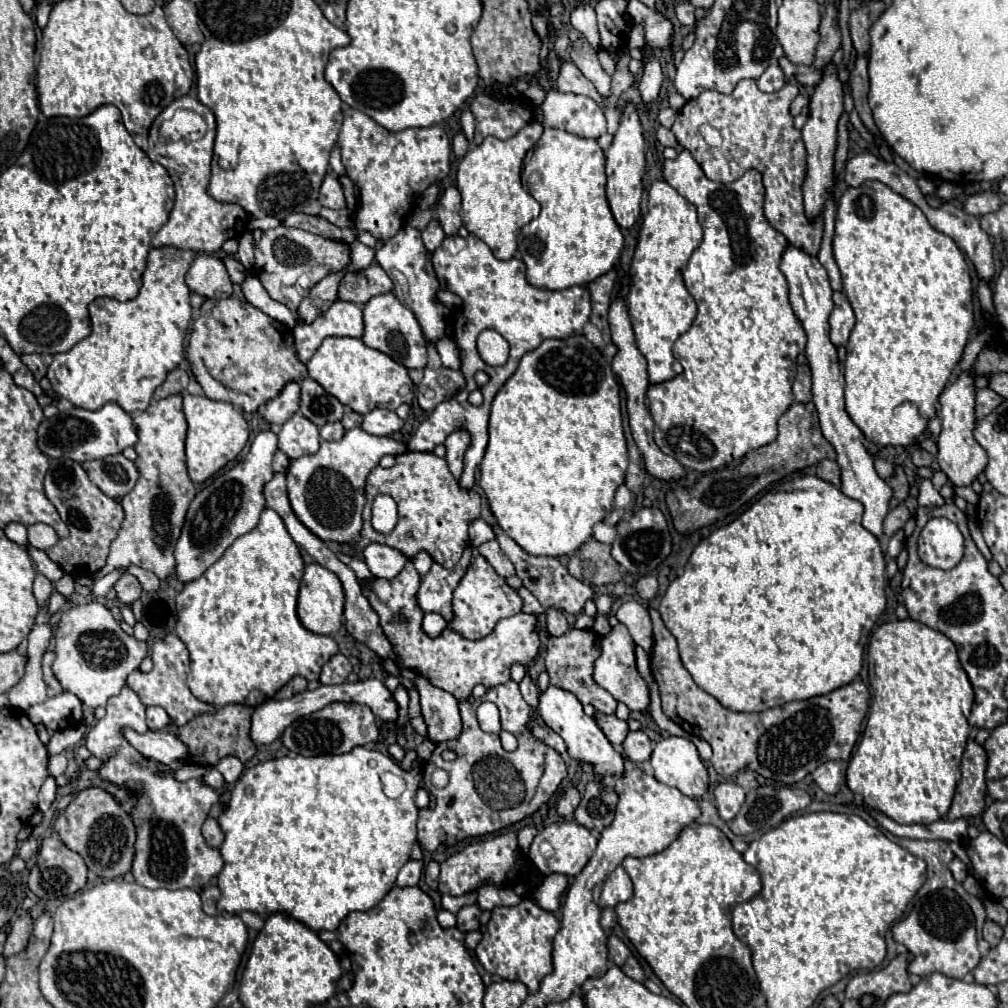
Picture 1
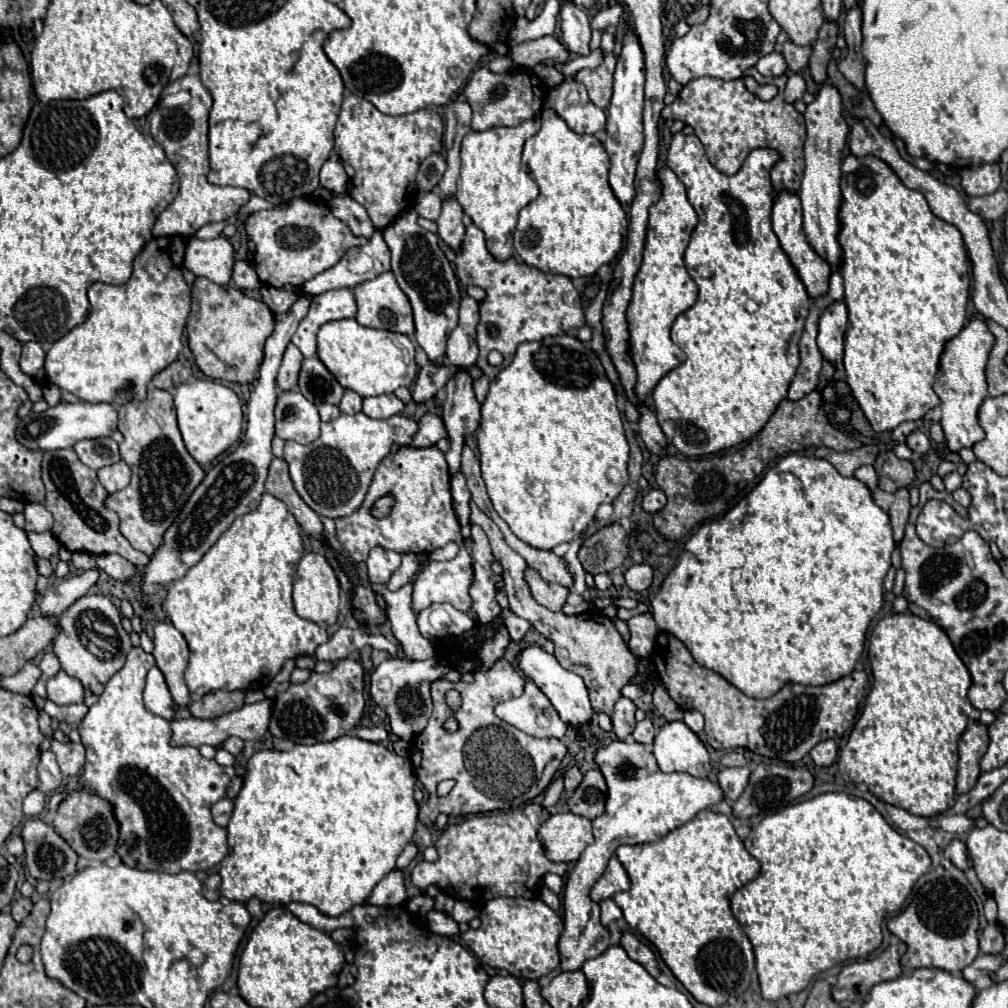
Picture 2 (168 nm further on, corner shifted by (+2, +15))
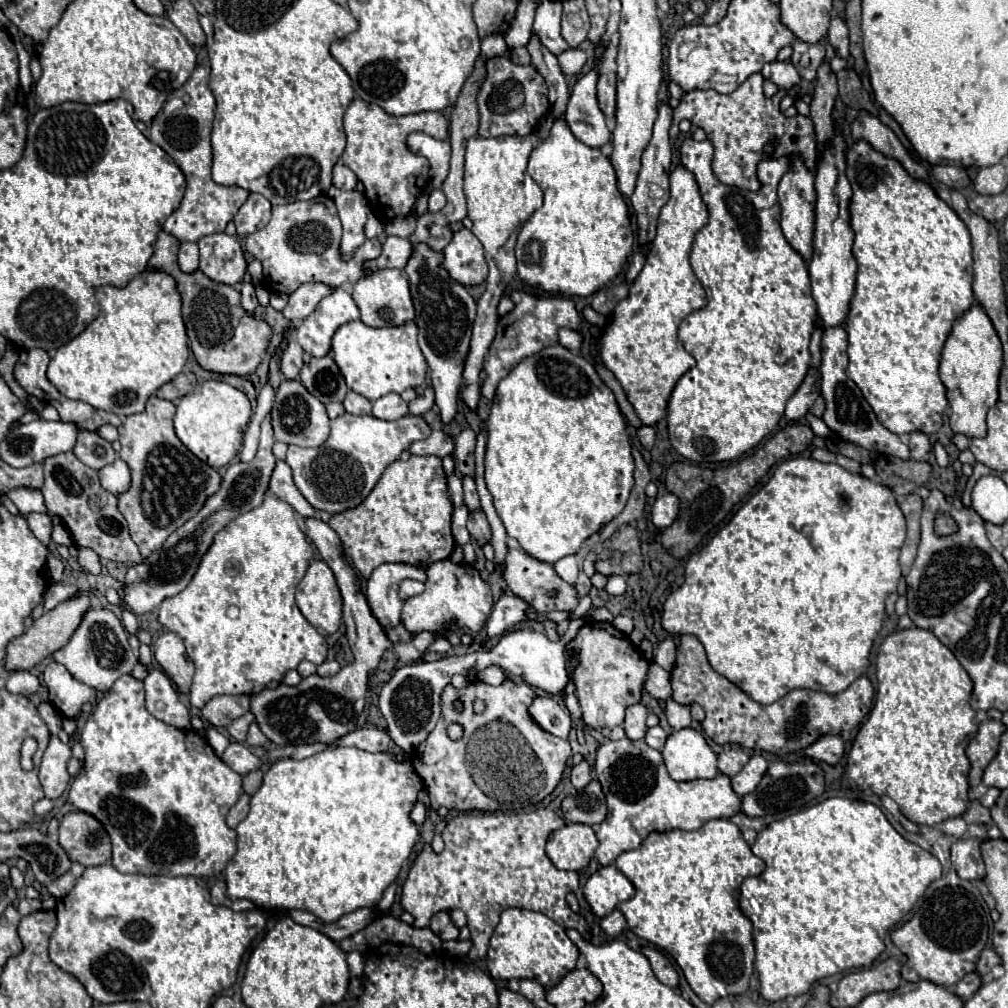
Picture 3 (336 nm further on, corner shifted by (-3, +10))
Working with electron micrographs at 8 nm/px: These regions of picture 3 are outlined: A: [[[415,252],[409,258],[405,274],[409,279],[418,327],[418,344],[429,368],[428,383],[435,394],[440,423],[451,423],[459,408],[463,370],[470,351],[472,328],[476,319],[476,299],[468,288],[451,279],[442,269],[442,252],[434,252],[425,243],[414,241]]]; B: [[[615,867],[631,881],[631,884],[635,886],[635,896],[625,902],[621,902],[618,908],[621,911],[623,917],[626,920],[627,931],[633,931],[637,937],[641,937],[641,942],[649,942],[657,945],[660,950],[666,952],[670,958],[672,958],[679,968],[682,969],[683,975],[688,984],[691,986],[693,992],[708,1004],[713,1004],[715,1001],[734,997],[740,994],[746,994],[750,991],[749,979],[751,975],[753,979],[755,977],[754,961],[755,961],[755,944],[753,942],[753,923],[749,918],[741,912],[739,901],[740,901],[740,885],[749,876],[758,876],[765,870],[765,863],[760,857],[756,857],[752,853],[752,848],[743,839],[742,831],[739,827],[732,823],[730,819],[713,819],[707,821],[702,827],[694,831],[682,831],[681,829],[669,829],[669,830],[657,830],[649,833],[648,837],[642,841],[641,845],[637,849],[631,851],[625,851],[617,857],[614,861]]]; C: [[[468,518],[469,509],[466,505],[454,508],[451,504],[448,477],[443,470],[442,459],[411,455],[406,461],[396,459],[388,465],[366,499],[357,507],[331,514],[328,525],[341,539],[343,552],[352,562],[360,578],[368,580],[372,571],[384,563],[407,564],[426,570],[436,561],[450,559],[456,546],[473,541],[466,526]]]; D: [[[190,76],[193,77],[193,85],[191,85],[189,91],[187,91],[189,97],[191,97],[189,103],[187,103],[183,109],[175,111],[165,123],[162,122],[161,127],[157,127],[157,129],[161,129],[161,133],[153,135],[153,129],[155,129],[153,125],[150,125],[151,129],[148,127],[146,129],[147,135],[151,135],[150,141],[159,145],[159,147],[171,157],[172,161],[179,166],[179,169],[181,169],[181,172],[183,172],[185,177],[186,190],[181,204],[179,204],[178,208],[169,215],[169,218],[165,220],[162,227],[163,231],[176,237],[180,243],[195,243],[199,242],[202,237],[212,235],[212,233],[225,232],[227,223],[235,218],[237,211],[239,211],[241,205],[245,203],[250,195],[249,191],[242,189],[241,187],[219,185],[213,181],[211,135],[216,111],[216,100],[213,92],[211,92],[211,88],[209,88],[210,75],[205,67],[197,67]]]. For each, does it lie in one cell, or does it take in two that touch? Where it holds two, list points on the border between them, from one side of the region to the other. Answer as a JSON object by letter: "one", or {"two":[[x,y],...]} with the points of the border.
{"A":"one","B":"one","C":{"two":[[454,508],[451,514],[450,530],[456,545]]},"D":"one"}

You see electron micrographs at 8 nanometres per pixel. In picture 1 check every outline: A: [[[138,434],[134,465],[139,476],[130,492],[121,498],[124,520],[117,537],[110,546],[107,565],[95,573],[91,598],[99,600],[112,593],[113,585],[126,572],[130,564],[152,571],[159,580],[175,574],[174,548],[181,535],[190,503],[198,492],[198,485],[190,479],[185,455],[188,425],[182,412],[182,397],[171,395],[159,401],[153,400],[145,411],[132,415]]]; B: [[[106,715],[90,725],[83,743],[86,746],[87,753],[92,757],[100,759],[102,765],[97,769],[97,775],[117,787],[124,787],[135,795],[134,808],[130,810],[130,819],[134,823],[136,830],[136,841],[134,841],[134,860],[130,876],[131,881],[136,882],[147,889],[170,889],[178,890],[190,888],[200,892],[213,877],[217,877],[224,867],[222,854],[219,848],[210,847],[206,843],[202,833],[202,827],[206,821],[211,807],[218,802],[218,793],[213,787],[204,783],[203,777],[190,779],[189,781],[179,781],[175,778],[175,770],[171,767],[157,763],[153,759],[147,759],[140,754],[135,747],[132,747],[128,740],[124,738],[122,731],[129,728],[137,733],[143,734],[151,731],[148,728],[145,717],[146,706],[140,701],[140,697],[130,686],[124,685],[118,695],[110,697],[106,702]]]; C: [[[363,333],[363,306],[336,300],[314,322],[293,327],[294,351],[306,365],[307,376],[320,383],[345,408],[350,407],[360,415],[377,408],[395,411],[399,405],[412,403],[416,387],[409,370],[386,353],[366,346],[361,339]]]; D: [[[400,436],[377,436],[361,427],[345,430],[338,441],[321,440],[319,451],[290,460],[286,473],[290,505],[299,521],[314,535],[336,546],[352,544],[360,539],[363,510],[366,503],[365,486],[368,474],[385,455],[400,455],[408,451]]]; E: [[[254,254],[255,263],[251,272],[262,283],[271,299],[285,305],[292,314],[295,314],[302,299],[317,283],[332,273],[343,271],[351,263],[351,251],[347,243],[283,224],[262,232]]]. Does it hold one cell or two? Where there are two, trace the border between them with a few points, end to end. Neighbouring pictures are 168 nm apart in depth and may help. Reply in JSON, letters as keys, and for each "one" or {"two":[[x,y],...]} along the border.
{"A":{"two":[[125,570],[118,568],[95,578]]},"B":"one","C":{"two":[[360,338],[338,335],[328,336],[304,363]]},"D":"one","E":"one"}

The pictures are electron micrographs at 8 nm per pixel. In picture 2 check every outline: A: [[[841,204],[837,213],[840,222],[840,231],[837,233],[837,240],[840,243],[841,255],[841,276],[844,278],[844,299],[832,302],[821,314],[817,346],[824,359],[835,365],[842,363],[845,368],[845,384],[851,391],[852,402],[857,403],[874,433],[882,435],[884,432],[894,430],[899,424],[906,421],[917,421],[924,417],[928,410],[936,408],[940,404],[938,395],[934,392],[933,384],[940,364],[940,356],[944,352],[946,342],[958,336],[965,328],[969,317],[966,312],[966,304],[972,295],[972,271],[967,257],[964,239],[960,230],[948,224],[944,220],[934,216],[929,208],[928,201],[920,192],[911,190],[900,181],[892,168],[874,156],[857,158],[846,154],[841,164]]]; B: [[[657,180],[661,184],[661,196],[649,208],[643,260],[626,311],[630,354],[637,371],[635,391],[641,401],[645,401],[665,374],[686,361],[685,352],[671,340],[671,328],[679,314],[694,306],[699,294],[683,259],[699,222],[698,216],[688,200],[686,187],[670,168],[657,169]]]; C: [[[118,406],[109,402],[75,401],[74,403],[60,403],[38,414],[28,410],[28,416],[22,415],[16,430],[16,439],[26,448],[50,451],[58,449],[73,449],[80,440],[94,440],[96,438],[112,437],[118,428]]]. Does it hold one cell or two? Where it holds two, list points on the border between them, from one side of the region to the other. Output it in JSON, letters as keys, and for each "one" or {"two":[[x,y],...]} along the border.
{"A":{"two":[[843,299],[847,308],[847,320],[842,343],[842,362]]},"B":"one","C":"one"}

